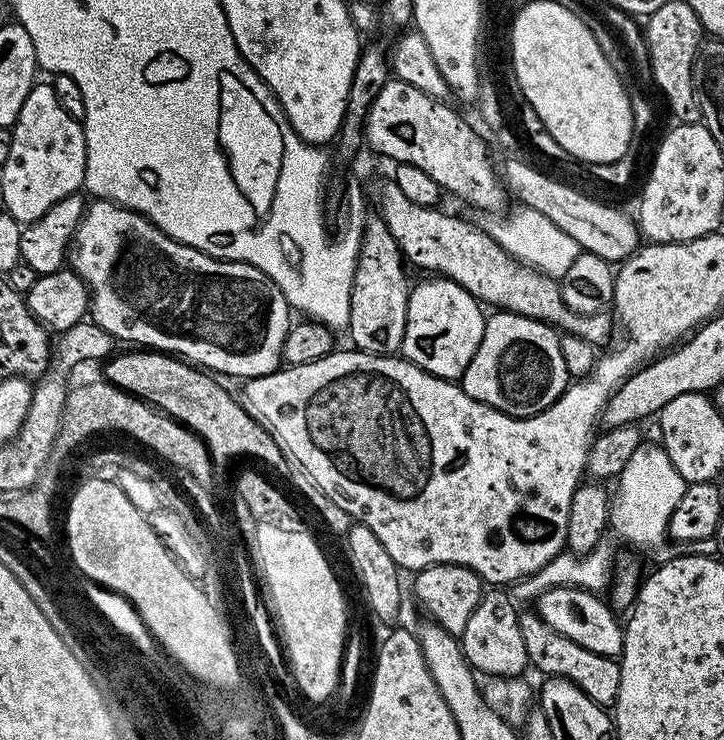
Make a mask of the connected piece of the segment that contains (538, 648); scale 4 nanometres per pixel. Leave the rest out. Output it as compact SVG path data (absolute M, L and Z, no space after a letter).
M532 610L520 612L520 629L522 642L526 642L528 662L533 669L536 667L538 671L544 672L545 677L564 676L573 680L591 700L602 706L615 705L620 685L620 665L615 659L594 654L594 650L578 646L578 642L570 642L570 638L558 634L558 630L554 630Z

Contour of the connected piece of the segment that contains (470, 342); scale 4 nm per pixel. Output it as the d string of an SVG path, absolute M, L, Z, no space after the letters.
M439 274L426 279L430 280L411 285L408 294L408 309L406 310L406 328L400 352L403 359L410 361L411 364L417 364L419 368L426 370L430 375L456 382L464 374L468 365L468 357L476 349L478 342L482 340L486 312L480 301L473 298L458 282Z

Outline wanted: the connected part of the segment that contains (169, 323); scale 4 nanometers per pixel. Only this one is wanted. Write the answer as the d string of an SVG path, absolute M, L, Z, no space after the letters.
M93 199L85 207L80 223L77 224L75 232L72 233L70 247L66 252L66 260L73 272L80 276L90 293L90 320L97 324L100 329L117 341L129 340L132 346L147 346L152 350L159 350L169 354L175 354L201 369L212 374L225 372L228 376L241 376L241 381L250 382L256 376L265 376L277 371L281 367L284 354L284 339L290 327L290 309L288 300L278 290L278 286L262 270L250 266L241 260L219 260L213 256L208 256L204 252L199 252L196 248L186 246L174 238L170 238L166 233L153 224L152 221L141 214L133 212L131 208L123 208L121 204L114 204L111 200Z

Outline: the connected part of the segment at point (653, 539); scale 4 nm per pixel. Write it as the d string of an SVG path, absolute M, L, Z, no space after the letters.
M641 442L634 454L630 454L630 462L620 472L618 483L620 489L614 492L612 500L611 527L648 552L662 551L664 540L669 539L668 520L674 514L674 506L682 502L686 487L682 474L674 470L674 462L670 462L659 443Z

